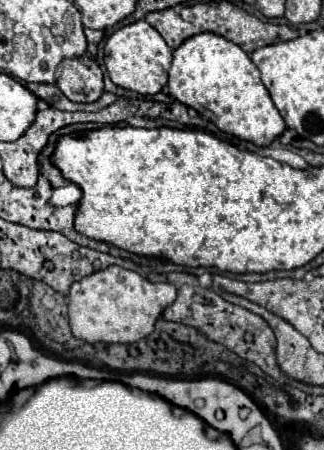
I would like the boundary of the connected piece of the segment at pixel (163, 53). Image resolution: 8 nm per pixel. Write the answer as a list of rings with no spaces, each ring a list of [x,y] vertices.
[[[144,20],[118,28],[106,42],[104,64],[110,74],[110,80],[116,86],[128,88],[142,96],[158,94],[168,82],[168,68],[172,62],[172,50],[164,38]]]

